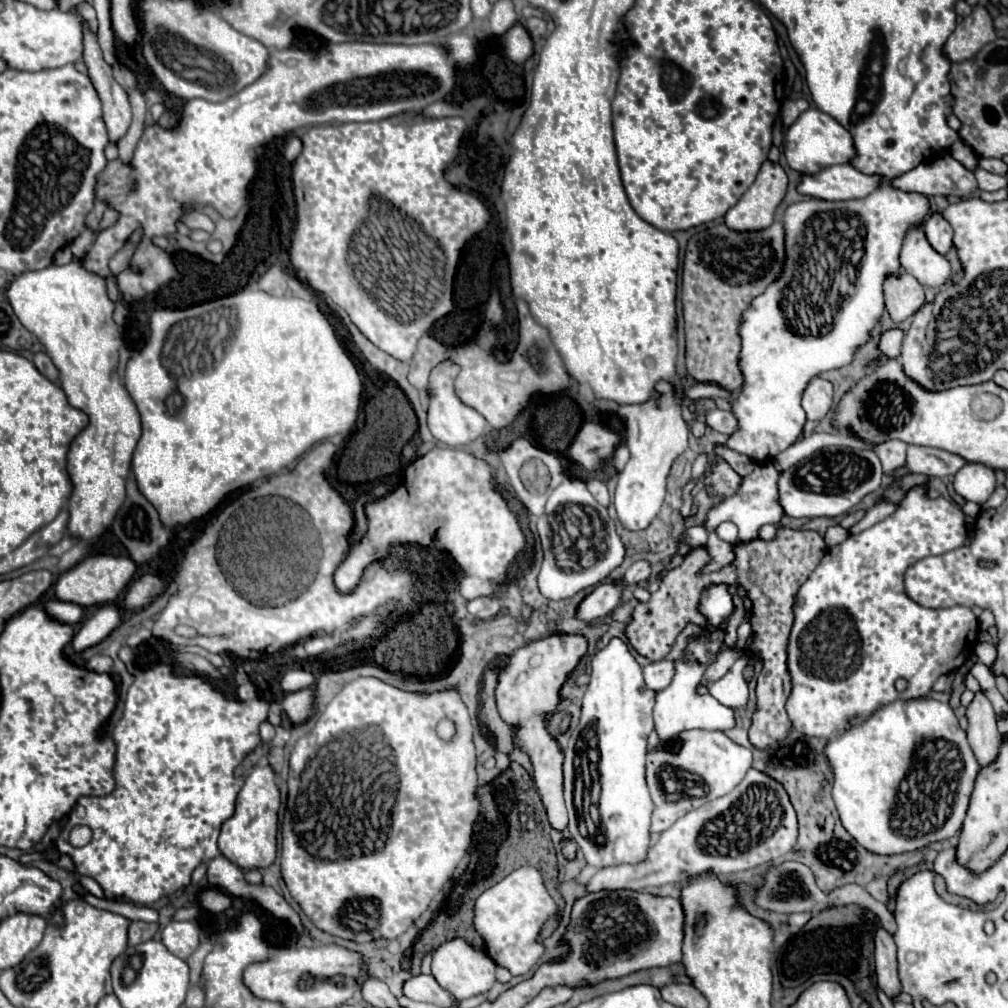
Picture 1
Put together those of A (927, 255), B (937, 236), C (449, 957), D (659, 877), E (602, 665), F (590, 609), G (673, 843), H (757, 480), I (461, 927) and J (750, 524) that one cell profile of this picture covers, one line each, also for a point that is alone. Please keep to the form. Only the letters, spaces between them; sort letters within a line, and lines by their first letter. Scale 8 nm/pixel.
A
B
C
D G
E
F
H J
I

